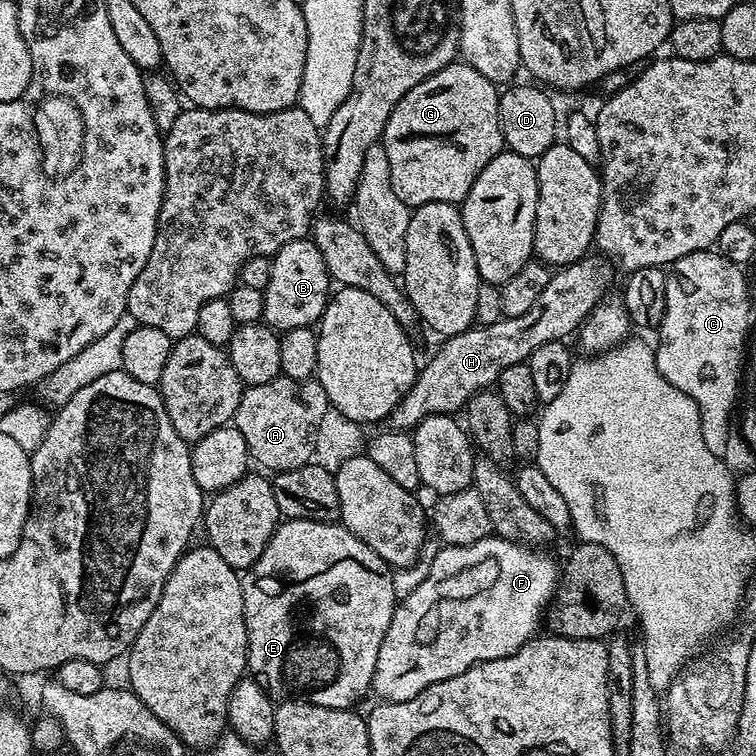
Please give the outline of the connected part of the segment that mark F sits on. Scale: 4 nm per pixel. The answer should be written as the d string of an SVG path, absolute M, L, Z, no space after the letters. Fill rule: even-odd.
M495 534L473 545L441 547L418 590L397 603L378 650L371 691L376 691L384 702L406 702L431 684L454 678L484 660L514 654L537 635L536 627L541 627L542 615L557 592L556 564L544 550L515 544Z

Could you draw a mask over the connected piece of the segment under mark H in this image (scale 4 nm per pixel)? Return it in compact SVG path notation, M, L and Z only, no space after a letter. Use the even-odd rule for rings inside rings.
M585 258L576 264L567 264L565 268L553 271L550 282L546 282L546 290L538 294L537 301L534 302L534 306L530 306L530 310L526 310L526 314L506 316L493 324L476 324L462 334L447 337L436 357L425 368L423 365L417 371L416 381L413 382L411 390L404 395L402 403L391 414L391 427L396 430L411 430L418 422L422 422L422 418L430 418L434 414L459 413L459 408L461 411L473 394L491 389L499 381L502 370L527 362L530 354L534 354L534 350L538 350L538 346L545 342L567 341L568 335L572 331L573 335L588 319L596 305L607 297L604 295L612 284L612 272L607 268L609 265L603 259L592 259Z

